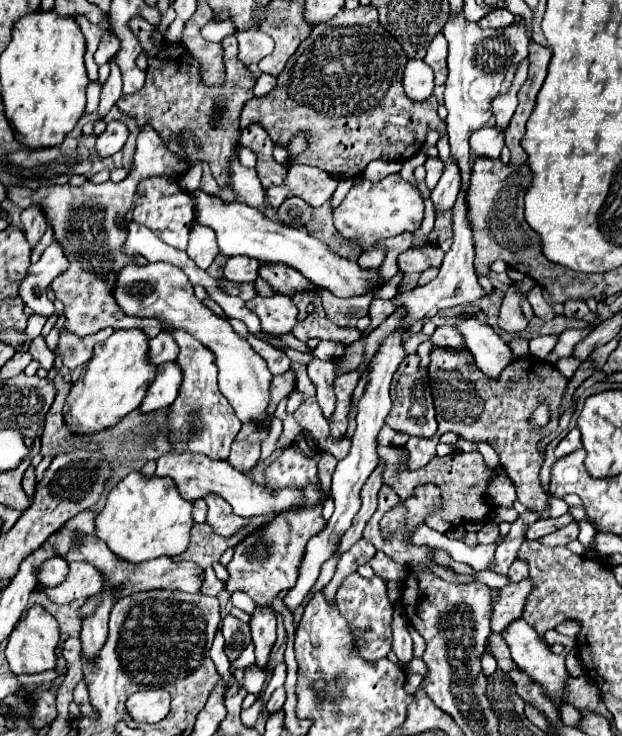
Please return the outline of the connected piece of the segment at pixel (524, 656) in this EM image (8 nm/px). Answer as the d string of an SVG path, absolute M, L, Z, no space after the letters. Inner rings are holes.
M522 618L522 620L514 620L512 624L508 624L508 628L504 628L504 632L500 632L502 640L506 642L506 646L510 648L510 654L512 654L512 660L534 680L538 682L546 692L548 696L552 698L552 702L556 706L562 704L562 692L564 692L564 686L566 686L566 678L568 672L566 672L566 666L564 666L564 656L554 656L550 650L548 650L548 644L544 642L542 636L538 636L538 632Z

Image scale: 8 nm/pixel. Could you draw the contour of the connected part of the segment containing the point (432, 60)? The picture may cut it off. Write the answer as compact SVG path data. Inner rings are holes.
M438 34L432 40L432 44L428 46L428 52L424 56L424 62L434 70L438 86L442 86L446 82L446 52L448 52L446 38L442 34Z

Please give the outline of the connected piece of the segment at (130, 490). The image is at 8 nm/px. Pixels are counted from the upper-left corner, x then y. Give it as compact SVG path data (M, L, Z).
M130 472L110 494L104 510L96 516L94 534L122 560L140 564L160 556L176 558L186 552L192 528L192 502L184 500L172 480L144 478L140 472Z

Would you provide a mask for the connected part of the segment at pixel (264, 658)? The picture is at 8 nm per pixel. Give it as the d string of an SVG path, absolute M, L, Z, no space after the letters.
M256 608L250 618L252 642L256 646L256 664L266 670L272 646L276 644L276 616L272 608Z

